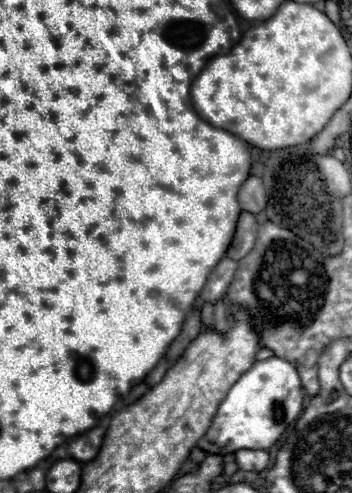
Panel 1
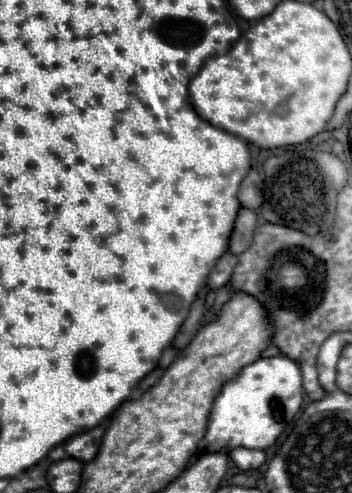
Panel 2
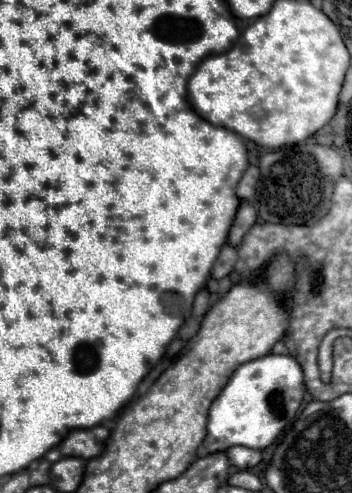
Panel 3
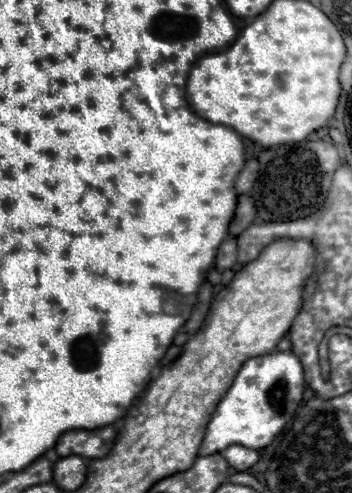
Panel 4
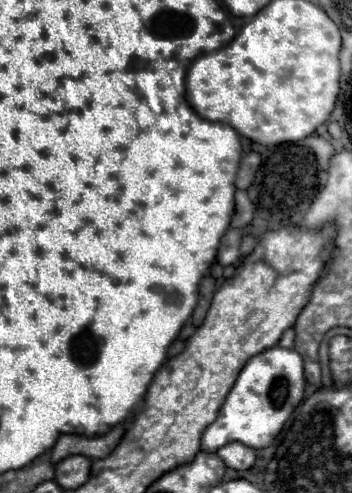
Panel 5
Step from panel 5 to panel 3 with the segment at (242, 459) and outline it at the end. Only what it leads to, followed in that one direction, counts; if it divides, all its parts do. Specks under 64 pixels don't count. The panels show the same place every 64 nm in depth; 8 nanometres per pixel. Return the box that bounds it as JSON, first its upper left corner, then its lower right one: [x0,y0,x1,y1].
[226,446,262,470]

